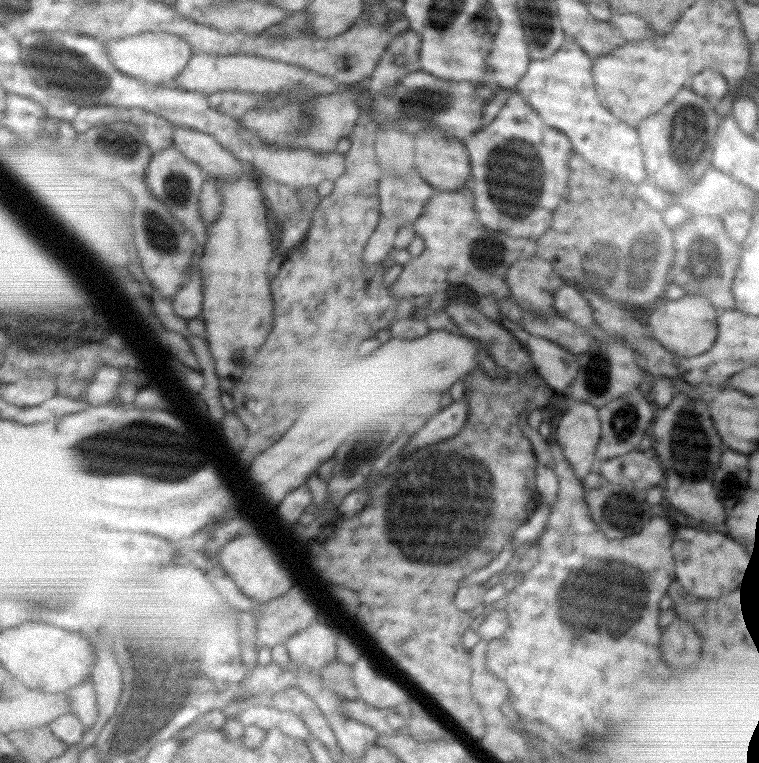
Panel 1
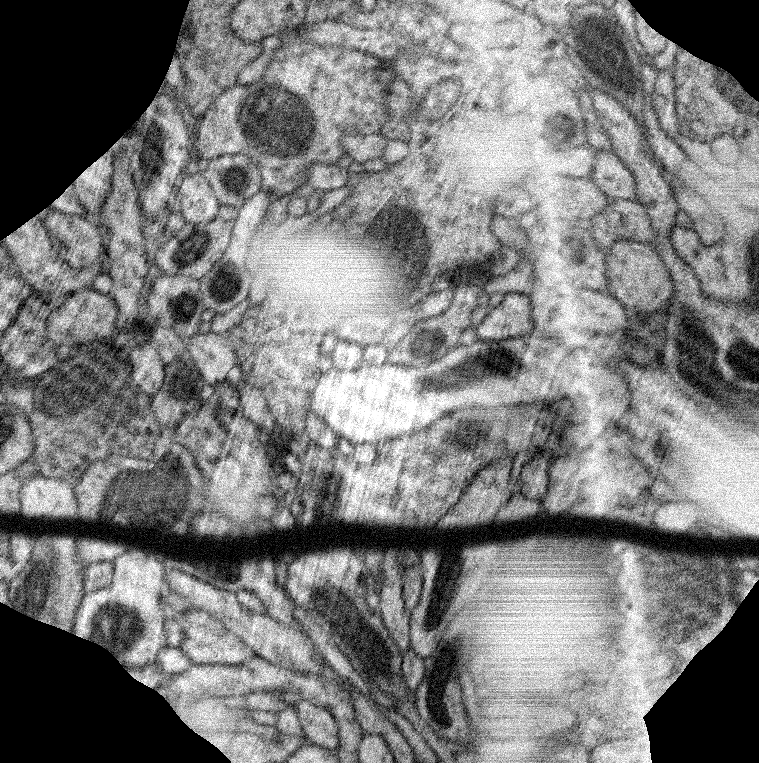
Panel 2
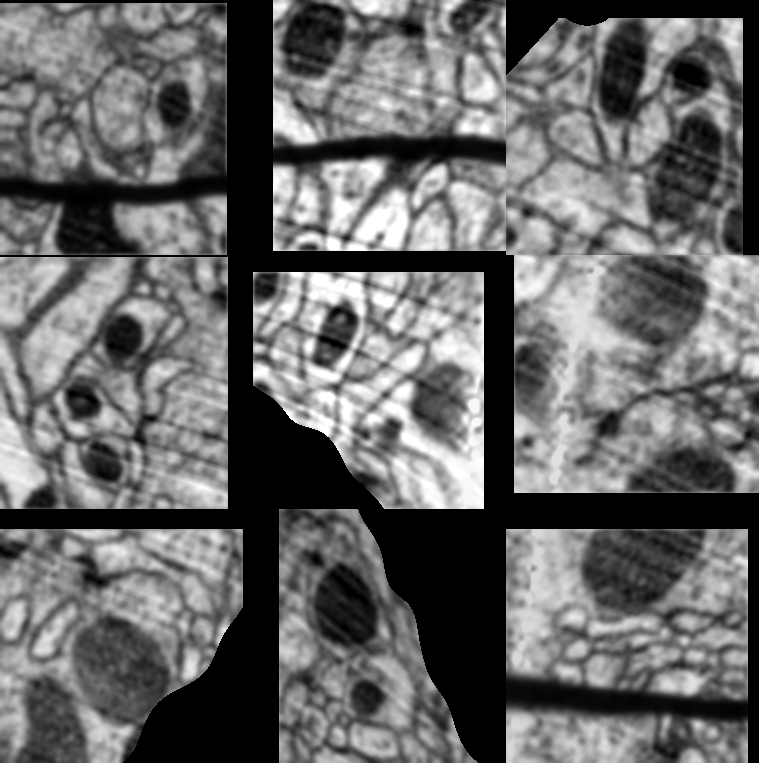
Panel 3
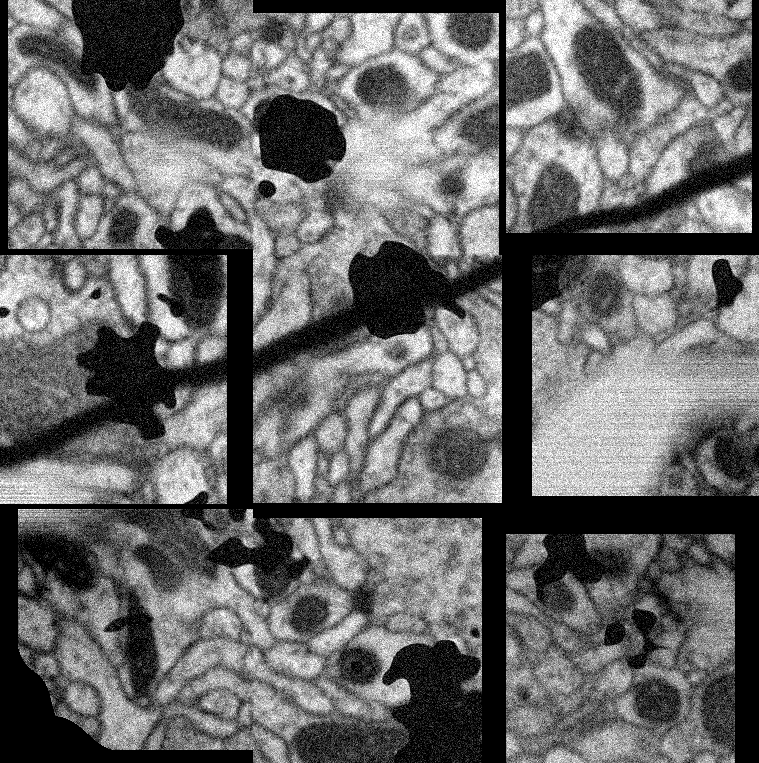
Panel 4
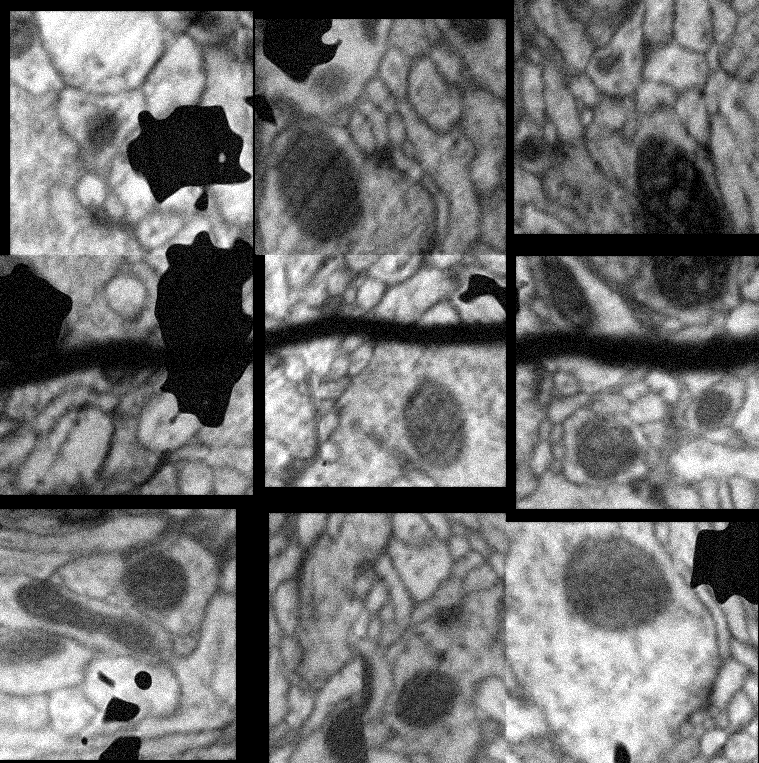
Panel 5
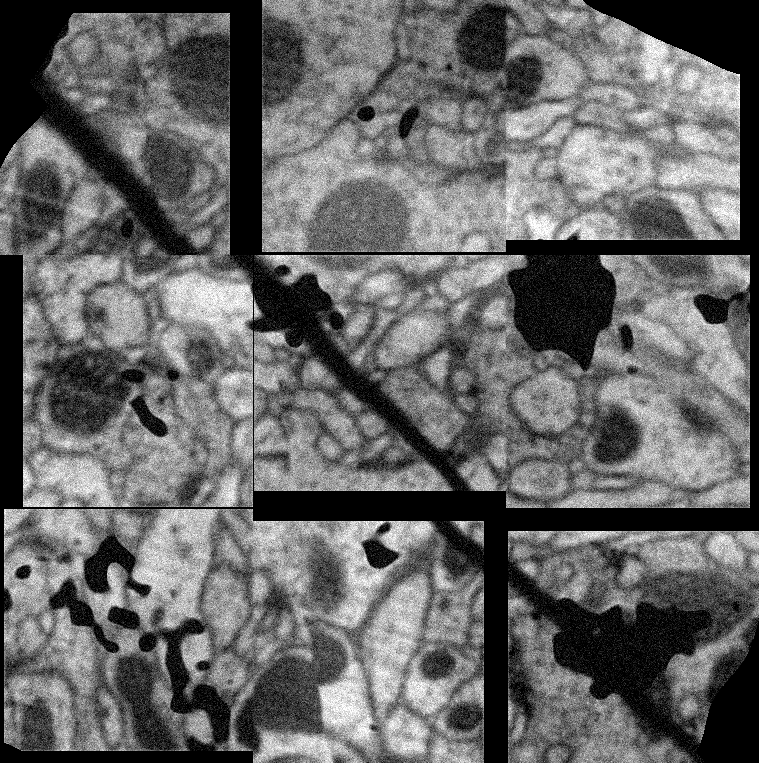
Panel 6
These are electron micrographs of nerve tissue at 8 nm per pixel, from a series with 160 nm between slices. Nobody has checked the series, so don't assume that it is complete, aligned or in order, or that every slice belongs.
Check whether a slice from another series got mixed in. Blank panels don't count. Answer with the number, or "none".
none

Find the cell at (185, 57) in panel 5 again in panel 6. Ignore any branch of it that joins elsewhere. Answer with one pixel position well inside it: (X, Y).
(405, 734)

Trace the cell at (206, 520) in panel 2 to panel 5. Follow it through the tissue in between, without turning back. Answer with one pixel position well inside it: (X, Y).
(438, 104)

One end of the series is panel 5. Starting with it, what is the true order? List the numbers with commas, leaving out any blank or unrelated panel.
5, 6, 3, 1, 2, 4

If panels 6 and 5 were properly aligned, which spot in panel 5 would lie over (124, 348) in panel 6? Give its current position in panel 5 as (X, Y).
(686, 334)

